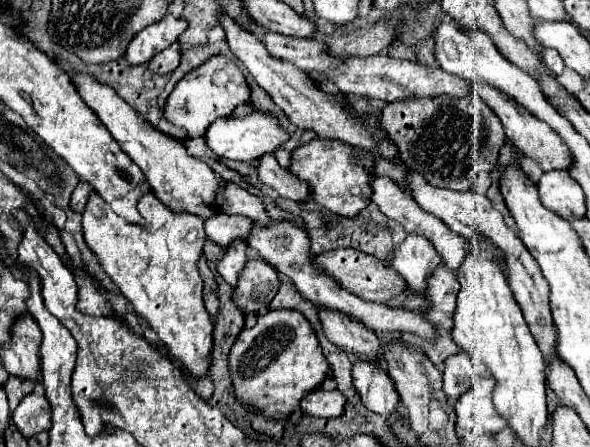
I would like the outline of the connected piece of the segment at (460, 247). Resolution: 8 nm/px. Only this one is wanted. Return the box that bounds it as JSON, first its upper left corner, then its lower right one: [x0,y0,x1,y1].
[370,177,472,273]

